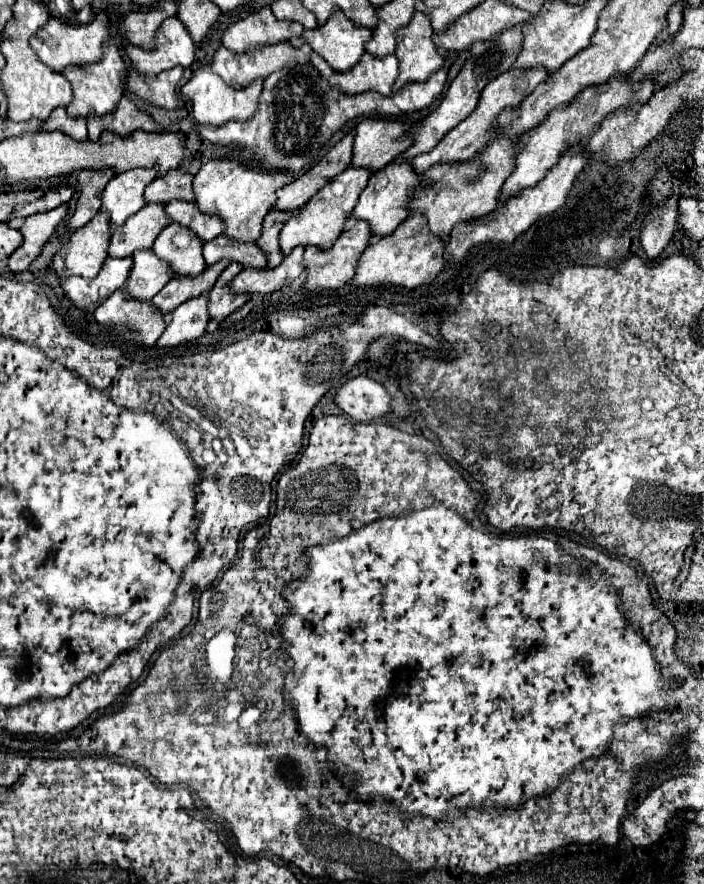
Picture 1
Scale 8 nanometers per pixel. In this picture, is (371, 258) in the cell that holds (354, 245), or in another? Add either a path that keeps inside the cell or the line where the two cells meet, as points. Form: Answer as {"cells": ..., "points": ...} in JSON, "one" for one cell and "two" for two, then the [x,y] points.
{"cells":"two","points":[[350,283],[355,275],[355,268],[359,263],[361,254],[371,243],[371,238]]}

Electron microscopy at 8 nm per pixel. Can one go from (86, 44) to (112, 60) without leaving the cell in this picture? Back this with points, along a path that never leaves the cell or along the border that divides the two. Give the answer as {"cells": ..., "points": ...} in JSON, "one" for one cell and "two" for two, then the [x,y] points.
{"cells":"two","points":[[63,73],[67,68],[70,67],[83,67],[86,65],[99,63],[103,59],[103,50],[106,41],[110,39],[110,37]]}

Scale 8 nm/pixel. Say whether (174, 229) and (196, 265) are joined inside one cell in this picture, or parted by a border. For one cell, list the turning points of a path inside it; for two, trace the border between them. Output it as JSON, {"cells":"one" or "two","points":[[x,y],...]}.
{"cells":"one","points":[[165,239],[176,255]]}

